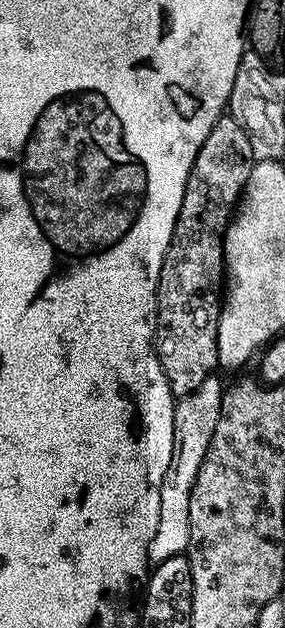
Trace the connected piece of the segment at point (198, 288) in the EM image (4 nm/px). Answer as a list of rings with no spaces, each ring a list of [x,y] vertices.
[[[229,113],[214,121],[214,129],[206,133],[202,149],[194,157],[194,165],[188,174],[182,205],[162,261],[162,269],[156,286],[156,356],[164,370],[166,381],[173,396],[189,395],[206,381],[206,377],[217,370],[218,357],[218,321],[222,306],[222,284],[226,279],[224,270],[224,232],[228,230],[234,214],[234,208],[244,192],[246,181],[250,181],[250,169],[256,162],[251,149],[247,129]]]

